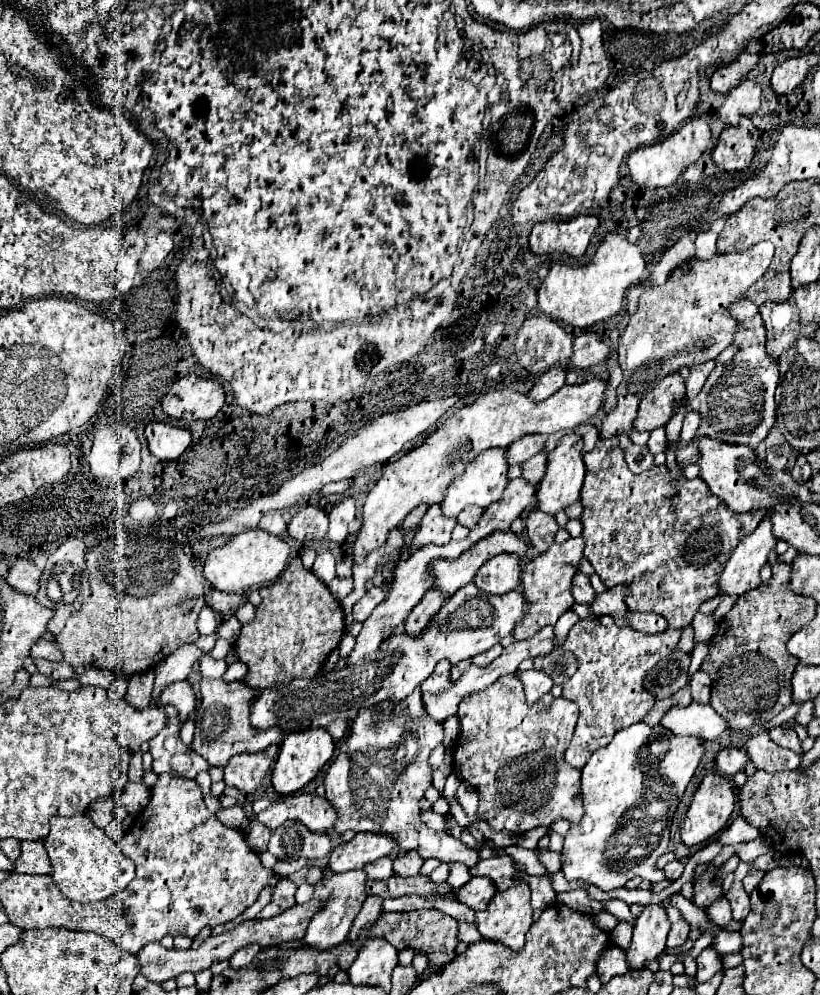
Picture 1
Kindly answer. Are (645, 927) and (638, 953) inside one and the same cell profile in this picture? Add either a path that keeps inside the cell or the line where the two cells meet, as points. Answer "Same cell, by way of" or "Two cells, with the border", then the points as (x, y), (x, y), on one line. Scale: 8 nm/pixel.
Same cell, by way of (644, 940)

